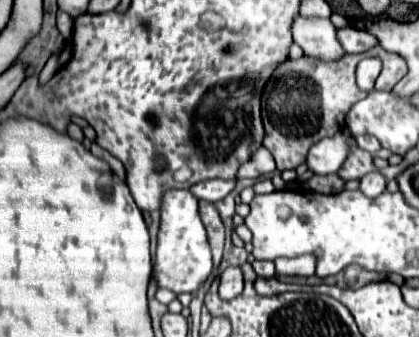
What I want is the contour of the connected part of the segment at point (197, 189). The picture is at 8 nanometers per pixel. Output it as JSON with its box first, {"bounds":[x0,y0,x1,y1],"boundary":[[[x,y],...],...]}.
{"bounds":[189,180,235,202],"boundary":[[[209,180],[209,182],[195,184],[189,190],[197,200],[217,202],[217,200],[223,200],[233,188],[235,188],[235,180]]]}

